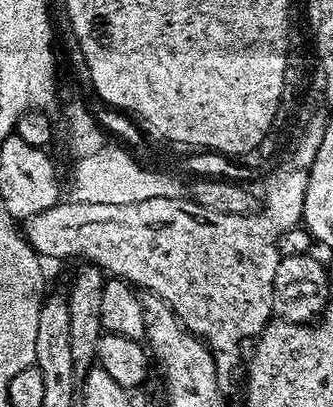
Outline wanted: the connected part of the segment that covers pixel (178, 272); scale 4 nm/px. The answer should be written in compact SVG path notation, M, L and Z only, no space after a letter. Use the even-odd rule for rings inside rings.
M292 169L292 170L293 171L287 172L286 175L279 176L278 179L275 180L274 183L271 184L269 188L266 189L265 201L263 197L263 202L260 204L259 209L253 211L250 214L236 215L235 213L231 213L231 212L216 211L209 207L204 207L203 205L199 203L193 202L192 198L189 198L189 197L182 197L179 199L172 199L171 197L151 197L151 201L139 201L138 203L130 203L130 202L114 203L112 201L102 201L100 203L79 203L74 201L67 201L67 203L65 203L66 201L58 201L56 205L54 205L51 209L47 209L46 211L44 211L43 213L39 213L35 217L31 217L30 219L24 220L23 234L25 238L28 239L30 245L33 246L33 250L37 252L38 256L44 257L46 260L48 260L47 258L65 259L68 257L68 255L85 255L81 257L84 257L90 263L96 263L98 267L104 269L106 272L108 272L110 276L116 277L118 279L122 279L130 285L136 285L138 288L145 287L141 289L144 289L146 292L155 294L158 297L160 297L161 300L163 300L164 303L168 305L169 308L175 312L175 314L177 314L177 318L180 319L182 323L184 323L187 330L190 331L191 334L200 337L203 340L205 346L208 347L209 350L213 352L213 362L217 364L218 376L225 377L225 375L231 374L232 371L235 370L237 366L239 366L238 368L242 366L243 355L241 359L240 347L243 346L245 342L247 342L246 344L248 344L250 341L256 340L257 336L260 335L261 330L264 329L265 324L269 322L271 316L274 314L274 311L275 311L275 300L273 297L273 282L275 281L275 265L279 265L279 261L281 260L281 257L283 254L282 248L281 249L277 248L277 242L280 241L281 234L283 234L284 231L289 231L292 229L293 226L296 225L296 223L298 226L298 224L302 222L303 205L305 204L305 190L307 189L307 181L309 180L309 176L308 174L306 174L304 170L301 170L301 169Z

